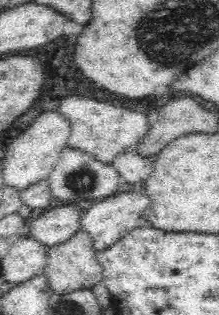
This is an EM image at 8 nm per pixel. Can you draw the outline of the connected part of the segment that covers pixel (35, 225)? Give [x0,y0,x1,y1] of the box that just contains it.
[29,204,83,247]

